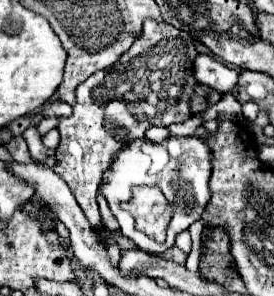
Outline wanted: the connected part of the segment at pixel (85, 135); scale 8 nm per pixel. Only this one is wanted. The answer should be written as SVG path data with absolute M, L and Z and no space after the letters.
M145 23L141 37L109 71L97 71L77 87L73 115L59 117L57 123L61 143L53 169L67 181L93 227L101 225L95 199L97 187L115 155L135 139L143 139L145 129L153 125L169 127L191 117L191 95L197 87L193 61L197 55L199 51L191 35L183 35L165 23Z

